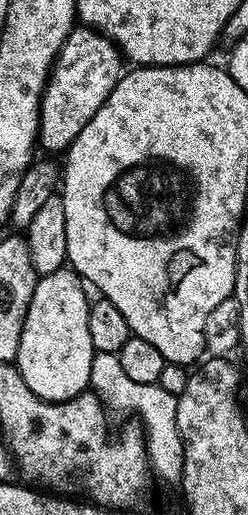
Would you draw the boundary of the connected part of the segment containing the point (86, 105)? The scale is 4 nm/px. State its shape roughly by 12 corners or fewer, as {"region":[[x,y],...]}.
{"region":[[77,25],[40,101],[39,145],[67,151],[120,82],[119,46]]}

